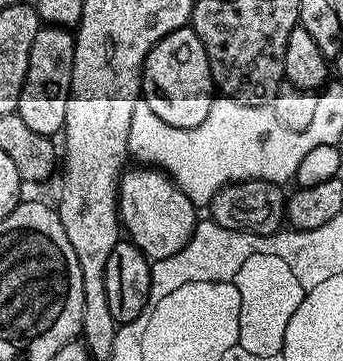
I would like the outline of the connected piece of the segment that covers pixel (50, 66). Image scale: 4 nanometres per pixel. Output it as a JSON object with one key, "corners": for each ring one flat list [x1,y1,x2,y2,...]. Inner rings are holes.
{"corners":[[43,25,36,40,32,40,32,52,28,56,28,76,24,76,24,88,16,113,32,132,47,136,61,135,66,125,72,64,74,63,75,35,65,26]]}

